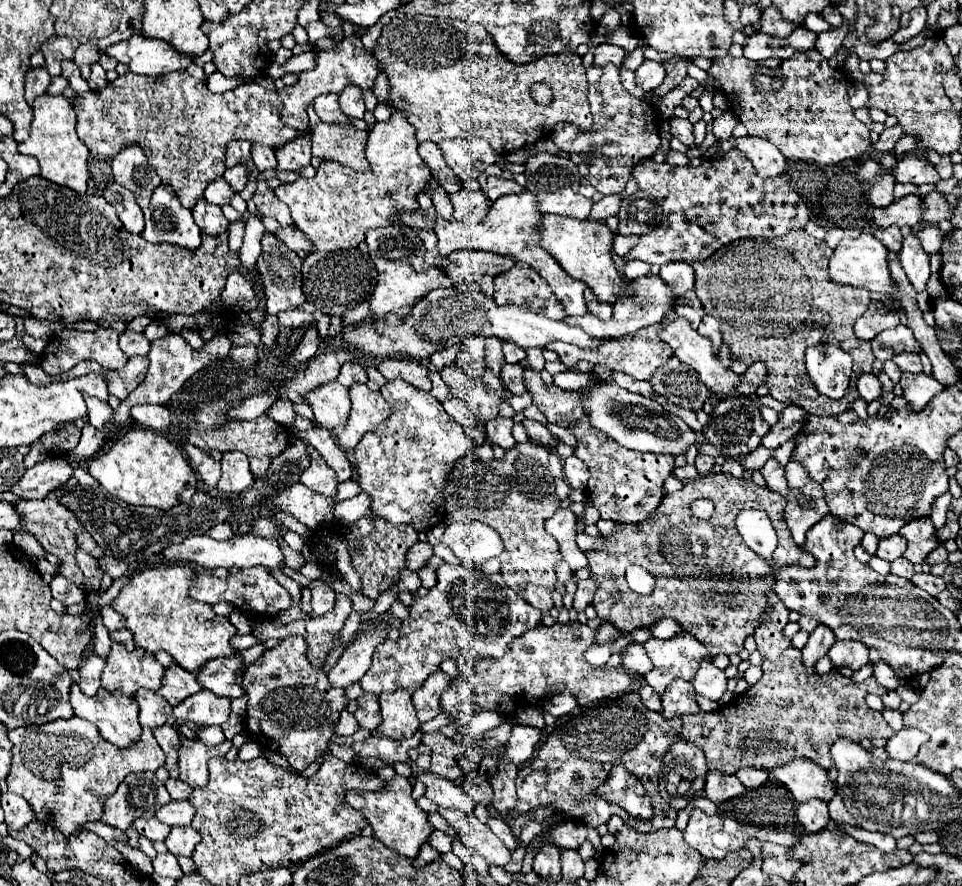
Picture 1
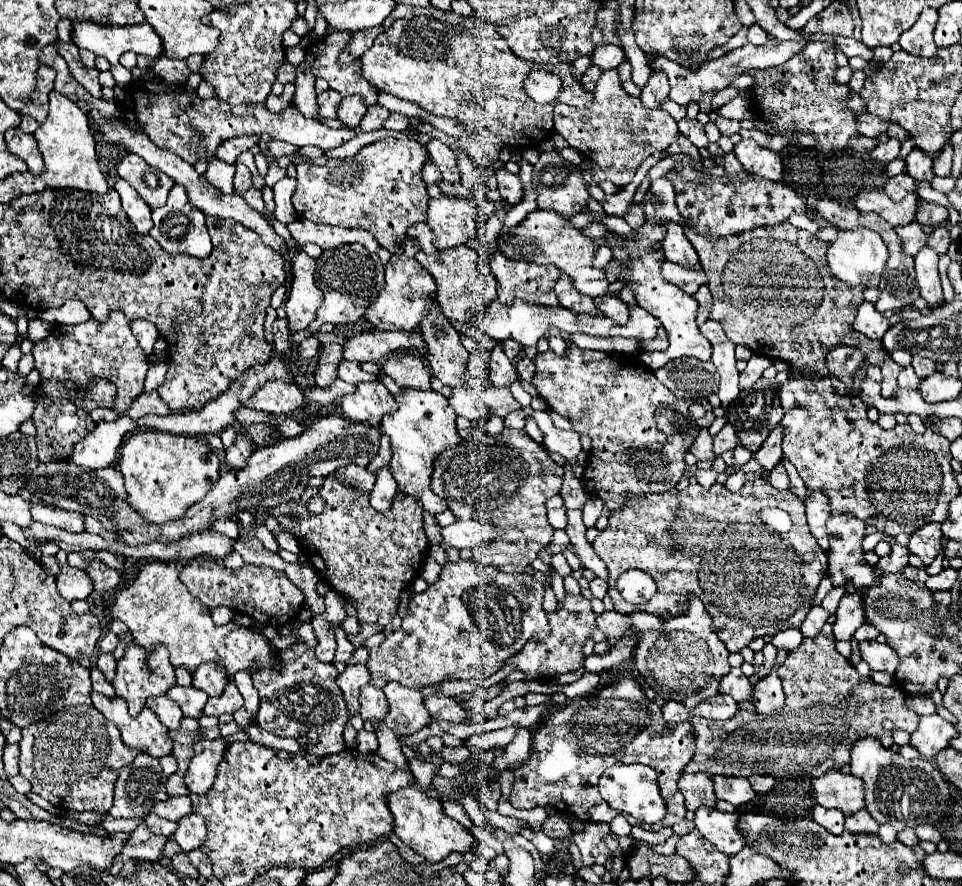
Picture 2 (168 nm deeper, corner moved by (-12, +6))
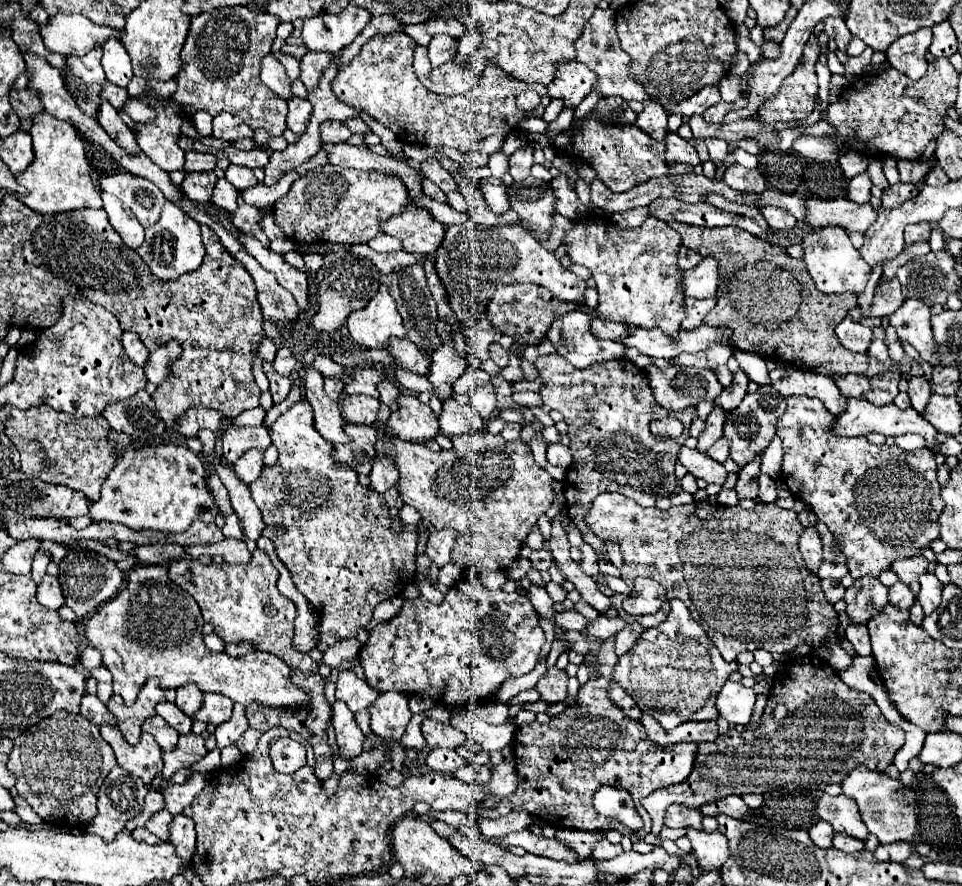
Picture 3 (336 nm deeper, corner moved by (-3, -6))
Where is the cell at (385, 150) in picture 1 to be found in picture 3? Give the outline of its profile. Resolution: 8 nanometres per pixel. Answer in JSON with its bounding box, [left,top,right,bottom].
[272,165,408,243]

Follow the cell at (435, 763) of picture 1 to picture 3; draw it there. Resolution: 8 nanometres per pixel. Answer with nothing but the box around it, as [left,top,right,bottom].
[426,749,466,775]

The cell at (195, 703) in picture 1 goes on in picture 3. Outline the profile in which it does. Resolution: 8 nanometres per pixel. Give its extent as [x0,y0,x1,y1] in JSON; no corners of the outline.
[194,693,232,725]

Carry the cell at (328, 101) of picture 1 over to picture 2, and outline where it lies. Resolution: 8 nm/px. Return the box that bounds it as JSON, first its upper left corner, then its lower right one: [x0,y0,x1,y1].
[317,89,341,119]

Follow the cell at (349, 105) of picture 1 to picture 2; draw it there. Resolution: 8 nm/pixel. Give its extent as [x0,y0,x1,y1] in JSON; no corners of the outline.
[337,95,367,129]

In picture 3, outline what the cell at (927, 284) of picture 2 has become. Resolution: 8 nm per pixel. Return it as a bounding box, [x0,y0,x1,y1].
[888,299,946,367]

